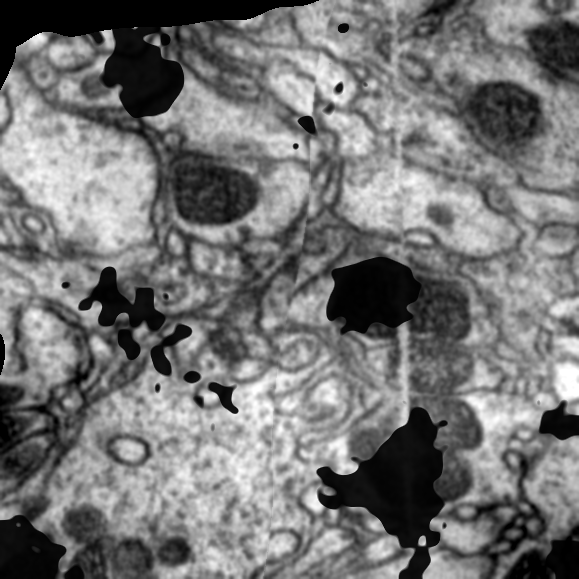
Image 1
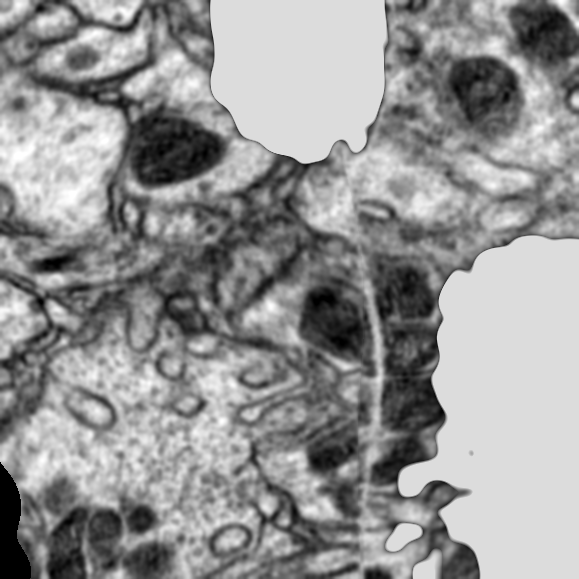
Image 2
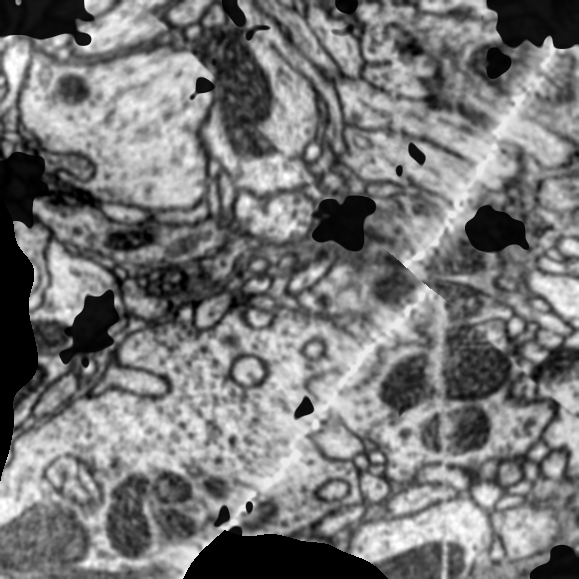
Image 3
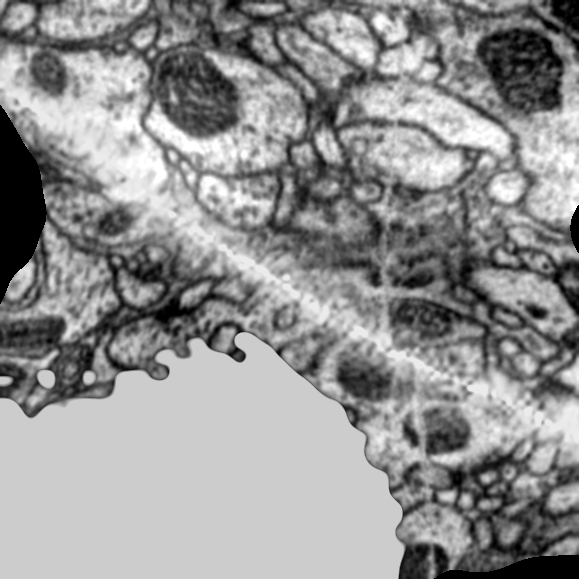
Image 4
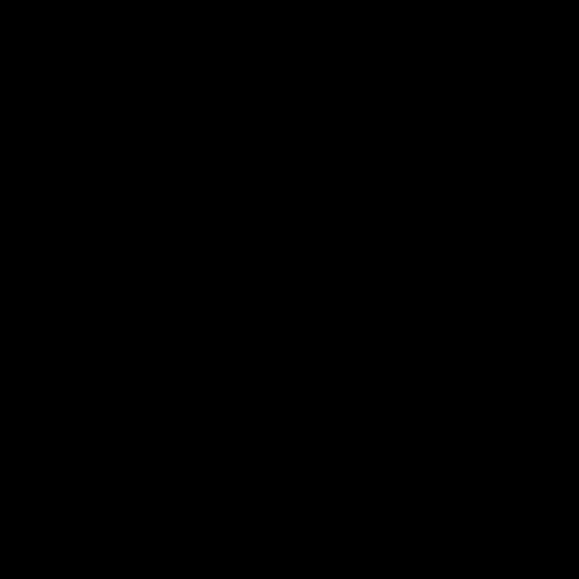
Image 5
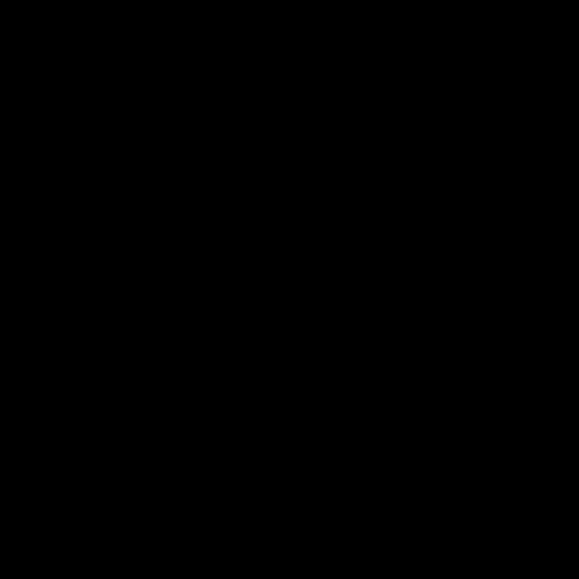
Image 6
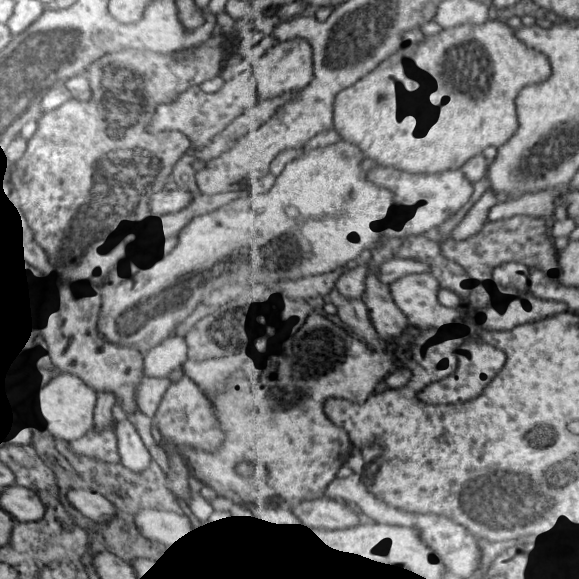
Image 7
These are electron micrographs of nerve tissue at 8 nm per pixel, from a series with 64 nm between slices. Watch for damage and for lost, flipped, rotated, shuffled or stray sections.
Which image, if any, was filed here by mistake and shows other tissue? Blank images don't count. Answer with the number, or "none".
none

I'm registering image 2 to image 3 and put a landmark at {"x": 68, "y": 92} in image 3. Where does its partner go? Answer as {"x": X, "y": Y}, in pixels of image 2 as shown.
{"x": 15, "y": 115}

